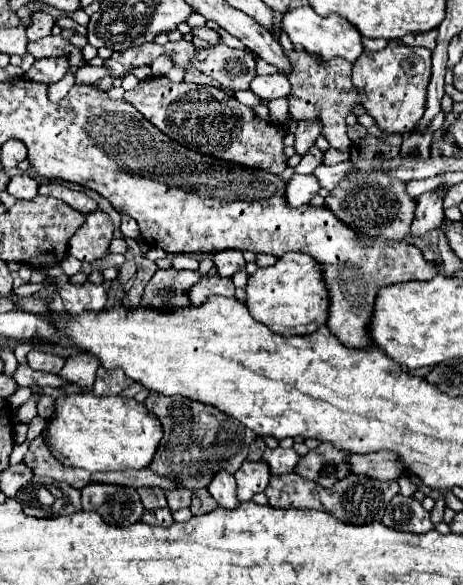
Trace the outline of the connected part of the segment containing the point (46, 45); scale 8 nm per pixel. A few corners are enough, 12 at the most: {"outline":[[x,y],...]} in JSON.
{"outline":[[49,35],[29,43],[35,59],[67,57],[71,65],[87,61],[63,35]]}

